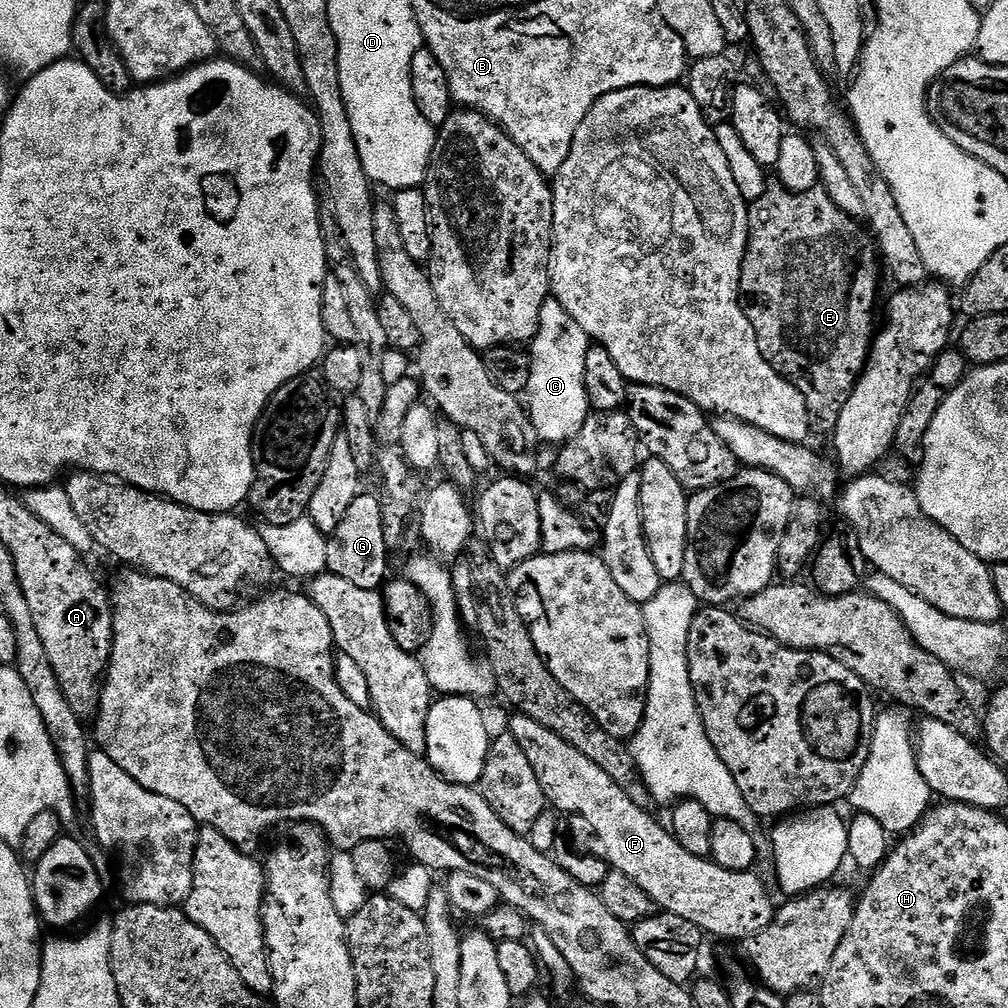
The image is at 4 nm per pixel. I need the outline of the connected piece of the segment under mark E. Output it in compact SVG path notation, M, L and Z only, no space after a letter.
M772 182L762 198L751 201L748 251L744 253L740 271L740 299L750 326L754 326L762 358L803 392L813 433L836 431L842 406L846 406L864 372L874 339L872 315L876 312L880 272L882 276L878 248L865 225L857 217L843 212L823 187L791 192L783 184Z

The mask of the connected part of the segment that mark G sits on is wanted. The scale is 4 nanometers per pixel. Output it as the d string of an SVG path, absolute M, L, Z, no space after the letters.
M361 494L358 498L354 498L350 510L346 510L346 518L329 539L328 571L333 572L338 578L346 578L346 582L350 582L353 586L375 592L383 589L389 579L388 555L390 549L386 542L379 495Z

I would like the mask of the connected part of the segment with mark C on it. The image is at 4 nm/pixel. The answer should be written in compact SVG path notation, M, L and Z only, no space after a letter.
M549 298L542 306L540 325L536 336L530 341L532 373L526 393L526 411L532 420L537 437L543 443L545 440L548 444L556 444L555 446L567 444L569 440L574 438L574 434L578 434L578 430L582 430L582 426L589 418L590 409L586 394L586 382L584 381L586 354L589 347L590 341L588 335L582 330L582 326L578 326L578 322L574 322L574 318L570 318L570 314L566 314L566 310L562 310L562 306L555 298Z

